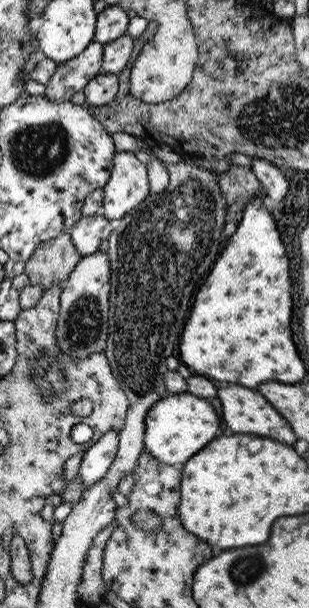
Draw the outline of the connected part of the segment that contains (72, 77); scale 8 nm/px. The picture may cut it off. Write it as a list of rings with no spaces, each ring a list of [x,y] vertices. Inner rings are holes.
[[[91,42],[82,53],[60,63],[44,86],[44,98],[50,102],[69,101],[70,97],[100,72],[103,45]]]

